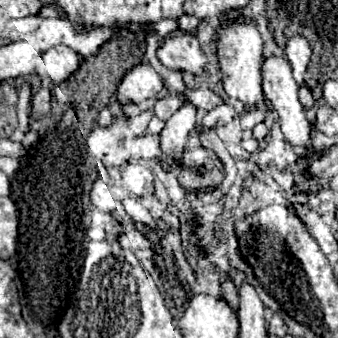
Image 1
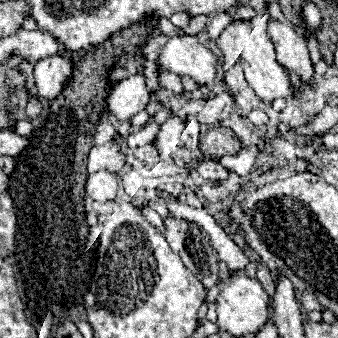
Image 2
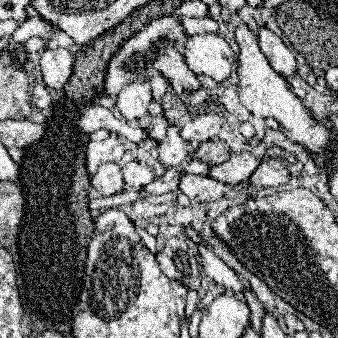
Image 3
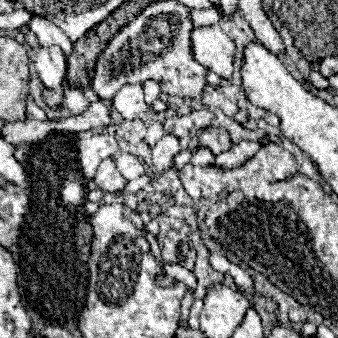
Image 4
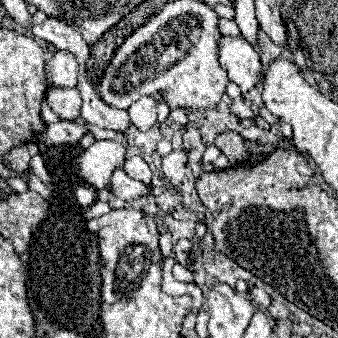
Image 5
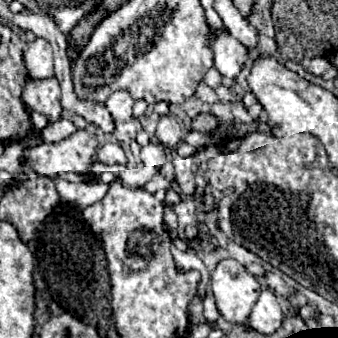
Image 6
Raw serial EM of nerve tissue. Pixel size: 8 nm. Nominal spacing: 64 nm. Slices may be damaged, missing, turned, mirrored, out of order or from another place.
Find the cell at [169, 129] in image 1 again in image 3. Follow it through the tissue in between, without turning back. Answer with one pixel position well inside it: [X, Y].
[173, 152]

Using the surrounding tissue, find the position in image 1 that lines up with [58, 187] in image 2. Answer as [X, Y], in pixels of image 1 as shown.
[65, 197]

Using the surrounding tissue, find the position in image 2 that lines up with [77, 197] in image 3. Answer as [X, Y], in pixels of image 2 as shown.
[73, 207]

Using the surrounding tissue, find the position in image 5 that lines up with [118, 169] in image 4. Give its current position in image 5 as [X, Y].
[132, 174]

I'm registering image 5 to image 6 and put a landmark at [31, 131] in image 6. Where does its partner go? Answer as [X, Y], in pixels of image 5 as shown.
[52, 142]

